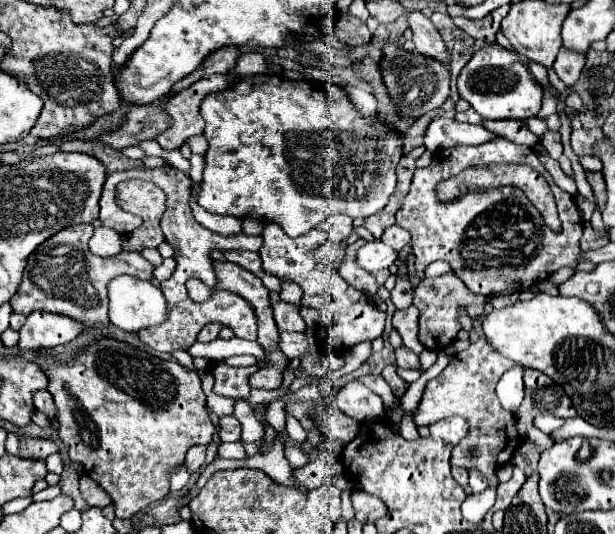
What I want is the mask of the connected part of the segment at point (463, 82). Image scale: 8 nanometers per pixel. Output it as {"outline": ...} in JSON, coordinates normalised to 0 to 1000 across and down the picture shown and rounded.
{"outline":[[[808,79],[776,94],[746,139],[746,176],[759,187],[782,221],[841,221],[857,225],[873,217],[883,187],[883,165],[860,131],[860,112],[831,97]]]}

